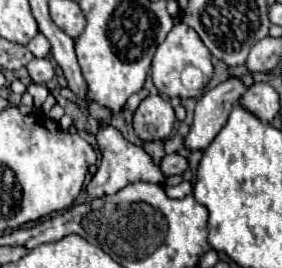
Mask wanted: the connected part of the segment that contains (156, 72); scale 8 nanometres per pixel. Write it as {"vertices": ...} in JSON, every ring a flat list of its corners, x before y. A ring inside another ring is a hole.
{"vertices":[[178,22,166,36,166,40,156,48,156,54,152,58,152,66,150,66,150,74,152,74,152,80,154,80,154,86,166,94,168,98,194,98,194,96,200,96,200,90,188,90,182,86,180,82,180,74,186,66,196,66,202,74,204,74,204,86,208,84,208,80,212,78,212,54,208,52,208,48,202,44,200,36,190,28,186,26,184,22]]}

